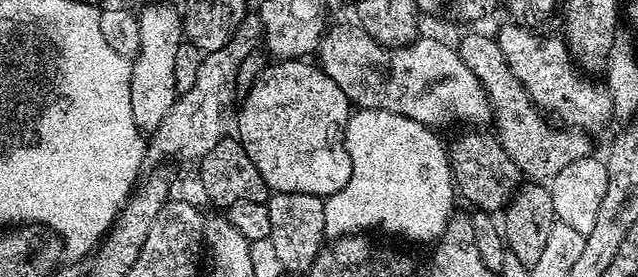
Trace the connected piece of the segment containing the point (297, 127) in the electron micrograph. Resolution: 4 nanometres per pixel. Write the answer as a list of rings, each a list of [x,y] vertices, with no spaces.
[[[282,59],[268,64],[239,103],[235,137],[255,161],[259,177],[276,193],[311,193],[328,197],[351,181],[351,157],[345,148],[349,99],[316,62]]]

